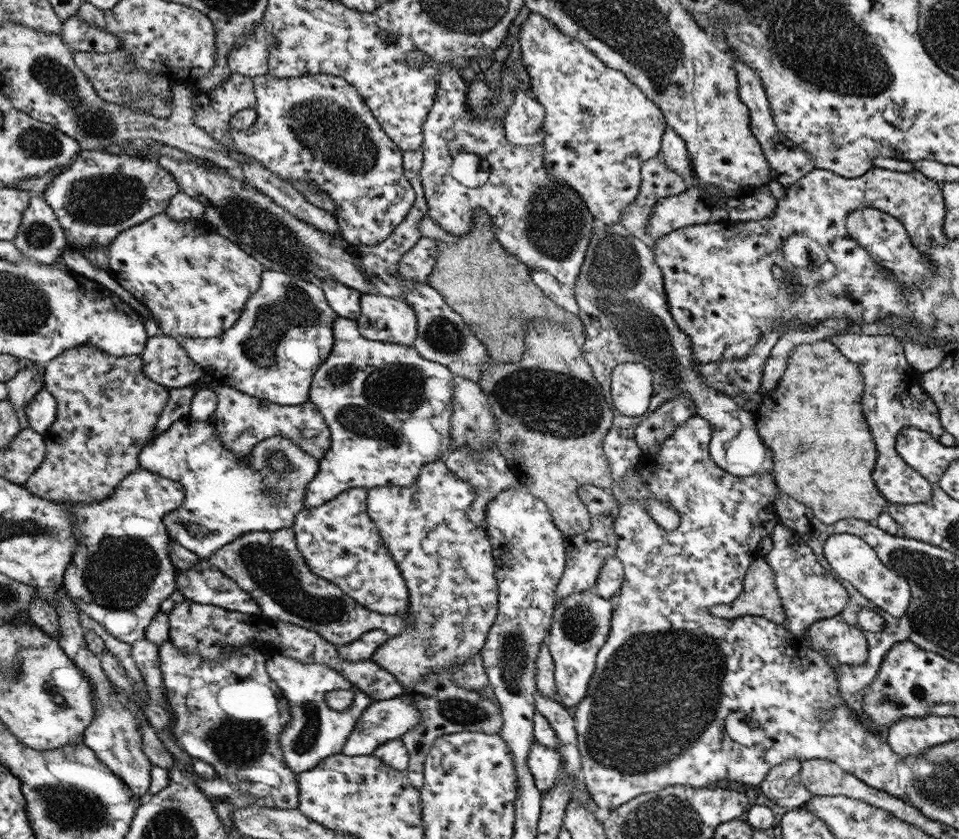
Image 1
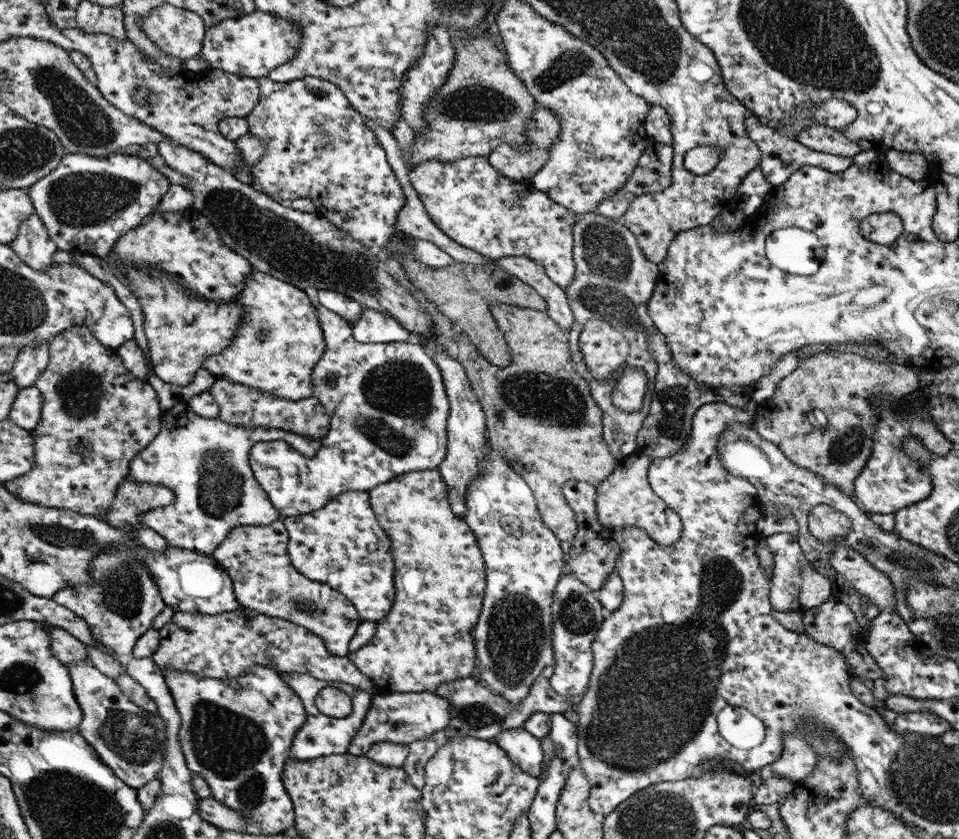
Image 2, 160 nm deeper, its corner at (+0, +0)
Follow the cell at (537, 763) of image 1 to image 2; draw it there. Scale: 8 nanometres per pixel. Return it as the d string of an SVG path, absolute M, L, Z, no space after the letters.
M513 728L503 730L494 738L502 749L508 753L522 770L530 776L540 778L540 773L544 768L543 750L541 740L532 736L524 728Z

